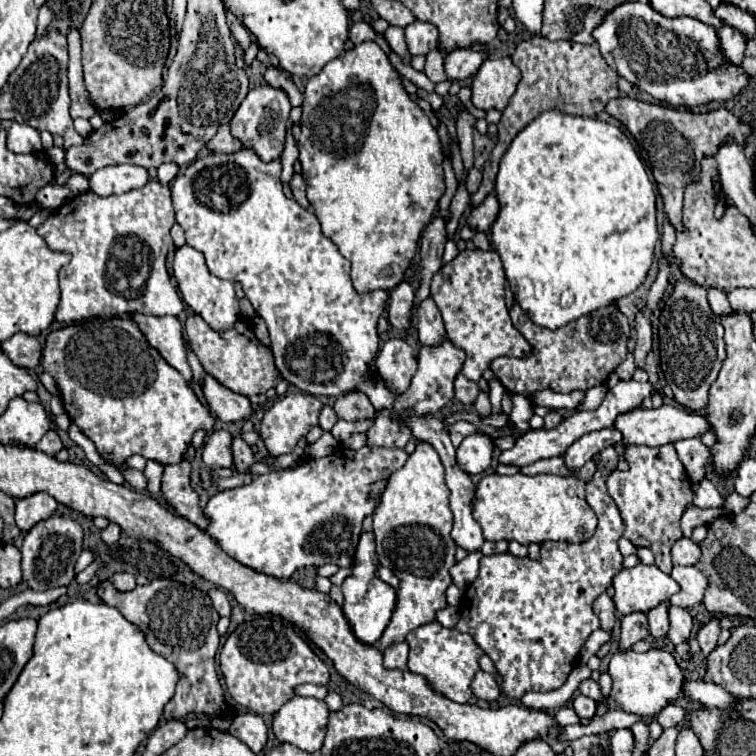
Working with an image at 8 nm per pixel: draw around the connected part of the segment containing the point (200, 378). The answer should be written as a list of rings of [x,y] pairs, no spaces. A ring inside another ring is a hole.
[[[188,346],[188,362],[190,362],[190,368],[192,368],[192,372],[194,372],[194,382],[198,384],[198,386],[202,386],[204,384],[204,368],[200,366],[200,362],[198,362],[198,358],[196,358],[196,354],[190,350],[190,346]]]

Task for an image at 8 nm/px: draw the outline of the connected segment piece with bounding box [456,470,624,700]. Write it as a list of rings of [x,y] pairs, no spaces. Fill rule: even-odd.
[[[598,470],[594,478],[586,484],[586,502],[598,516],[598,526],[594,536],[582,544],[568,542],[544,542],[540,546],[540,560],[522,560],[512,554],[482,556],[478,578],[472,582],[474,594],[464,594],[460,602],[460,622],[458,630],[474,638],[474,642],[492,658],[500,678],[502,692],[520,700],[526,692],[552,692],[558,690],[572,668],[588,636],[600,626],[600,620],[592,612],[592,602],[596,596],[606,592],[612,578],[622,570],[622,554],[618,550],[618,540],[624,532],[620,512],[612,502],[606,476]]]

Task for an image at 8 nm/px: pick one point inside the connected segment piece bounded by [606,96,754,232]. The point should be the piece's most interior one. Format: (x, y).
(676, 141)

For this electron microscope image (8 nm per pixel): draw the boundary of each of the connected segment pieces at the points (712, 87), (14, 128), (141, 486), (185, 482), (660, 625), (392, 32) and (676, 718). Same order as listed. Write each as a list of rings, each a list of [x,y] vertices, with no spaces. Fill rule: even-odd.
[[[626,2],[592,32],[600,54],[620,76],[670,106],[696,108],[708,102],[728,102],[740,96],[750,84],[750,74],[730,64],[720,50],[716,28],[688,16],[666,18],[650,4]]]
[[[12,122],[12,126],[6,130],[6,144],[8,150],[14,154],[38,154],[42,152],[40,134],[38,130],[32,130],[32,126],[20,126],[18,122]]]
[[[120,466],[120,472],[124,474],[126,482],[128,482],[134,490],[146,490],[146,486],[148,486],[148,478],[146,478],[146,474],[144,474],[144,472],[128,470],[128,468],[124,468],[124,466]]]
[[[182,460],[178,464],[170,464],[164,468],[162,476],[162,492],[168,504],[176,510],[176,514],[188,518],[198,528],[208,528],[208,516],[200,506],[198,494],[190,486],[190,462]]]
[[[660,604],[656,608],[652,608],[648,614],[648,630],[650,630],[650,636],[652,638],[664,638],[666,632],[668,632],[668,606],[666,604]]]
[[[390,26],[390,28],[384,32],[384,38],[388,40],[390,48],[392,48],[394,52],[398,52],[406,64],[410,64],[410,54],[408,54],[406,42],[404,42],[404,30],[398,28],[398,26],[396,26],[396,28]]]
[[[668,704],[668,706],[656,716],[656,722],[658,722],[662,728],[668,728],[668,726],[680,726],[684,718],[686,718],[686,712],[684,712],[680,706]]]

